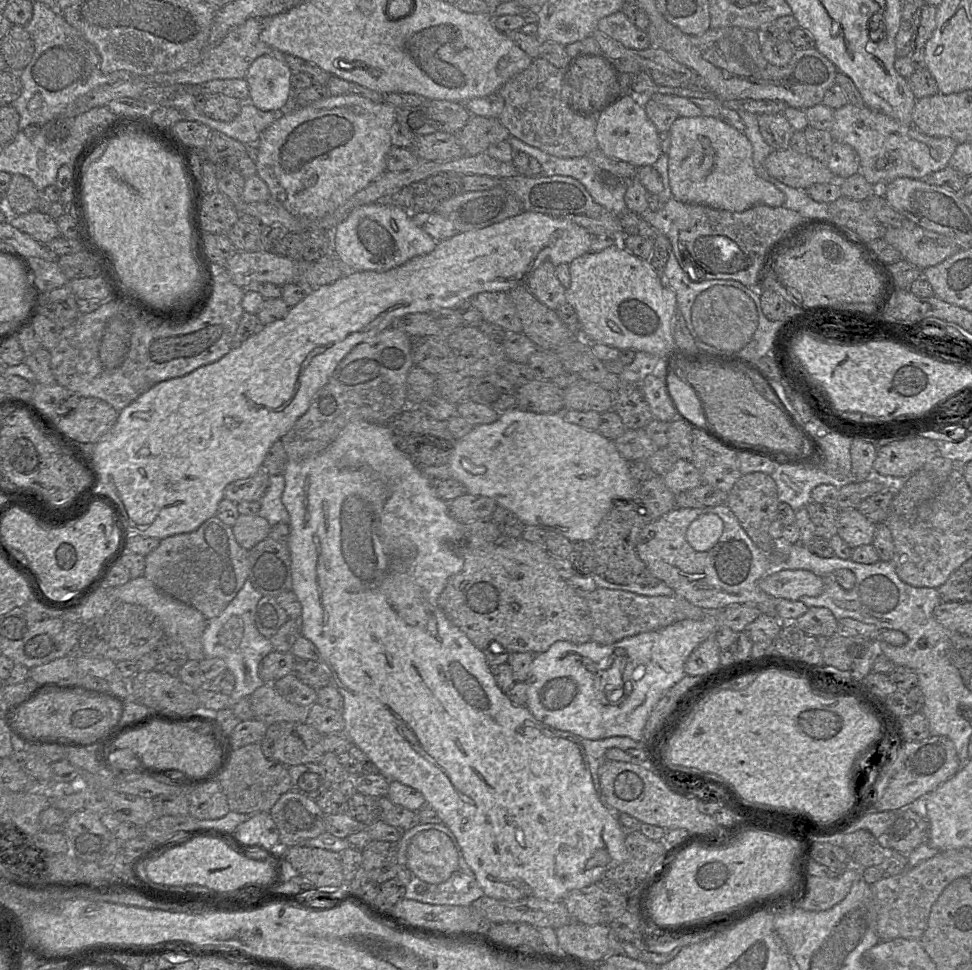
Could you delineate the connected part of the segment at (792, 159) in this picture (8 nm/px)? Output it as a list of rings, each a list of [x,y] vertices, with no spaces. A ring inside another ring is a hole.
[[[790,148],[774,149],[765,159],[765,169],[778,181],[801,190],[807,189],[814,183],[828,183],[836,180],[826,163],[820,162],[809,154],[800,154]]]

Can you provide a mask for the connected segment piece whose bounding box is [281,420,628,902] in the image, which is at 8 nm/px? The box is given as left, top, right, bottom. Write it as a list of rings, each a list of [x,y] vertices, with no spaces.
[[[365,420],[351,422],[342,429],[337,438],[322,452],[300,461],[287,460],[283,477],[285,480],[285,488],[281,496],[281,501],[290,518],[290,535],[287,545],[291,557],[292,592],[294,592],[302,606],[302,612],[299,619],[300,634],[317,647],[320,653],[320,662],[330,674],[330,685],[335,687],[343,696],[344,704],[341,712],[345,721],[344,734],[353,745],[360,748],[370,758],[370,760],[377,766],[379,773],[385,778],[389,781],[398,781],[422,793],[426,800],[426,804],[429,804],[436,810],[441,818],[441,822],[445,824],[455,836],[461,848],[463,857],[474,873],[476,881],[483,890],[484,895],[497,900],[519,900],[525,897],[535,897],[551,902],[562,902],[563,898],[571,890],[584,888],[597,883],[606,871],[625,862],[628,859],[628,851],[625,846],[625,829],[624,826],[620,825],[618,822],[617,816],[603,805],[594,788],[587,762],[587,755],[582,746],[582,740],[584,738],[580,738],[571,732],[565,732],[546,726],[538,721],[526,706],[517,706],[513,704],[506,693],[501,691],[496,684],[484,652],[477,648],[463,631],[452,624],[439,608],[438,598],[445,588],[448,578],[458,573],[463,567],[463,556],[456,554],[455,545],[462,543],[462,525],[465,523],[460,523],[451,516],[449,512],[449,502],[440,499],[434,493],[431,484],[421,473],[420,468],[416,467],[406,455],[393,444],[387,425],[375,424]]]

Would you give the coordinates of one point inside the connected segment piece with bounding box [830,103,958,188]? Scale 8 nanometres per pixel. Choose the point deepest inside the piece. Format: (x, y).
(887, 149)

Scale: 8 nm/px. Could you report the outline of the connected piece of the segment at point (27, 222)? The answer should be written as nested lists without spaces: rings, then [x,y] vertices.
[[[37,210],[20,215],[10,215],[9,222],[15,228],[30,235],[42,244],[46,244],[60,236],[56,220]]]

